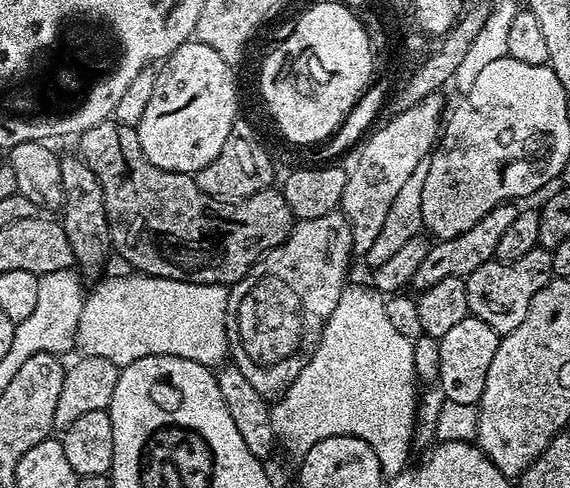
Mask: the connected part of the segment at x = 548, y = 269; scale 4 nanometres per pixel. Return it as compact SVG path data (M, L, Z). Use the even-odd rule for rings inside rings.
M538 246L530 250L530 254L522 254L522 258L509 264L504 260L490 259L464 280L468 311L495 332L509 332L522 323L522 318L526 318L526 310L530 310L530 302L534 302L534 294L538 294L538 290L546 287L553 278L552 253L546 248Z

